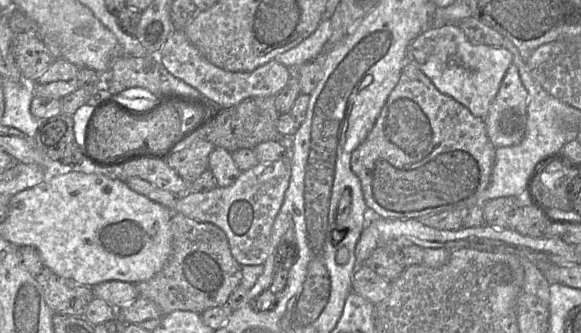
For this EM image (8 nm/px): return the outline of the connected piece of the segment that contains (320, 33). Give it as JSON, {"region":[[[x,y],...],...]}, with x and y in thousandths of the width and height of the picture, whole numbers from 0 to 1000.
{"region":[[[561,48],[532,111],[509,141],[484,159],[473,177],[494,204],[511,201],[525,186],[552,177],[558,135],[570,108],[570,99],[571,84],[566,48]]]}

